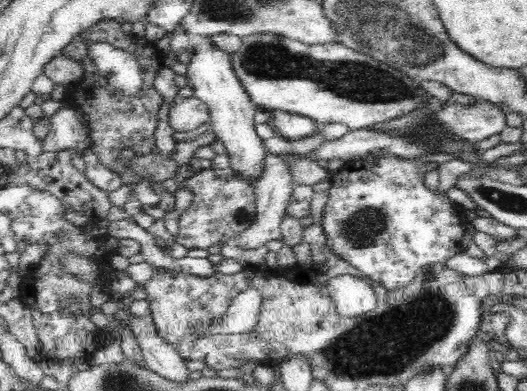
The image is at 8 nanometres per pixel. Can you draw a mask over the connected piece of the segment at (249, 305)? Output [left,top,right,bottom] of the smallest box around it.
[214,288,262,335]

